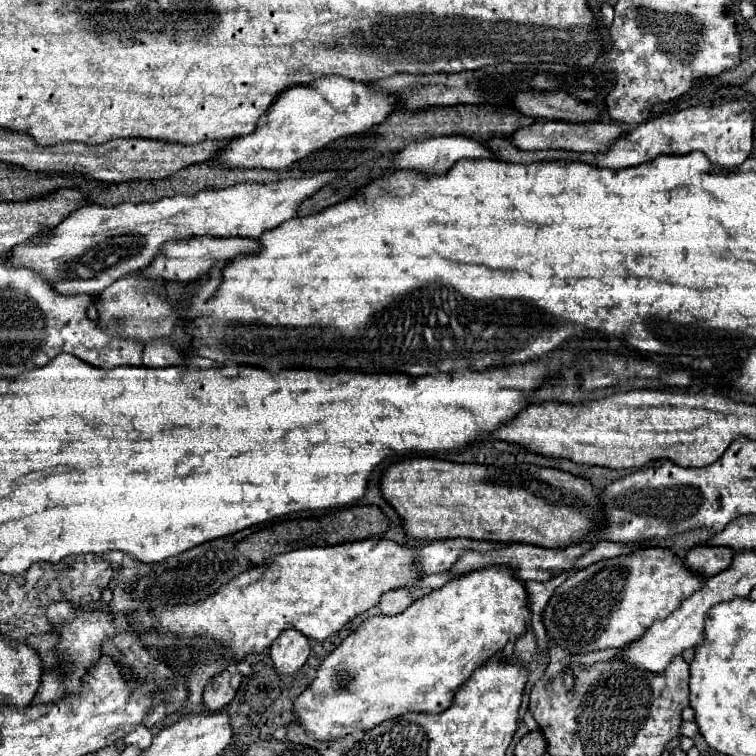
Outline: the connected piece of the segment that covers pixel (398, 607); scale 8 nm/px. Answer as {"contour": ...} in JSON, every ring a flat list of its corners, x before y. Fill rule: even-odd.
{"contour":[[404,588,400,590,392,590,392,592,386,592,380,602,378,602,378,612,380,614,400,614,402,610,406,610,410,604,414,602,412,594]]}

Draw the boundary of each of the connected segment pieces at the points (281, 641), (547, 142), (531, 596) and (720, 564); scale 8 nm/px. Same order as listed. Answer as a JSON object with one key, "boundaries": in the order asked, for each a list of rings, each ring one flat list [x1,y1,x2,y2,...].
{"boundaries":[[[284,630,270,646,270,658,274,668,284,674,298,672,310,656,310,644,298,630]],[[546,120,546,122,536,122,534,126,516,130,512,134,512,142,516,148,520,150,550,150,550,148,562,148,562,150,574,150,574,152,604,152,610,142,624,134,626,130,620,124,600,124,600,122,592,122,592,124,568,124,568,122,556,122,556,120]],[[572,570,562,572,560,576,552,578,552,580,548,580,548,582,528,582,528,584,526,584,526,590,528,590,528,602,530,602,530,610,532,610,532,622,530,622,530,624,532,624,532,630,534,630,534,632,544,630,544,624,540,622,542,610,544,610,546,602,550,600,552,592,554,592,554,590,568,578,570,572,572,572]],[[694,546,686,558,684,564,698,576,702,578,710,578,716,576,718,572,722,572,724,568,730,566,734,556,732,548,724,548,724,546]]]}

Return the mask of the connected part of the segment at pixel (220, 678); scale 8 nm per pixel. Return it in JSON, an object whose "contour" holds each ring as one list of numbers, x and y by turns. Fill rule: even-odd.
{"contour":[[224,670,216,674,204,690,204,704,208,706,208,710,220,712,222,708,226,708,236,696,240,682,242,682,242,674,236,670]]}

